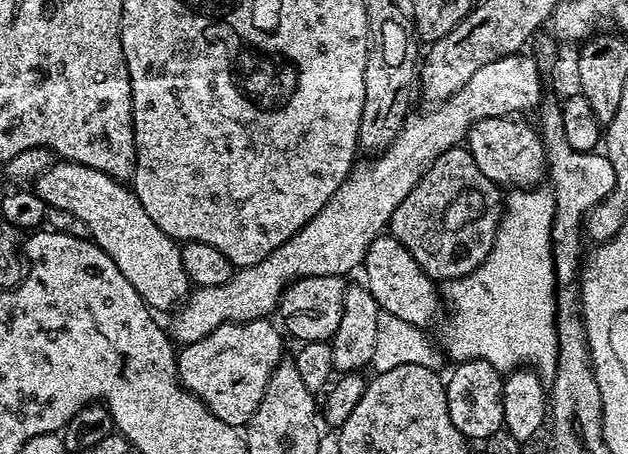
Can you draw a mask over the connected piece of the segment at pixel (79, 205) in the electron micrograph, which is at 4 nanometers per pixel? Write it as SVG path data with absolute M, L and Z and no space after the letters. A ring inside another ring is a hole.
M57 160L47 168L47 172L43 172L43 176L37 178L35 193L44 200L46 207L63 208L63 212L79 216L79 220L87 224L92 241L96 242L99 248L103 248L103 252L107 252L111 260L115 260L115 268L119 268L119 272L127 276L131 288L135 288L135 292L139 292L139 296L154 311L172 311L189 297L191 283L183 268L181 246L174 239L168 238L159 228L159 224L155 224L155 220L151 220L151 216L143 212L143 204L139 204L136 194L124 181L107 176L95 168L87 168L78 162Z

